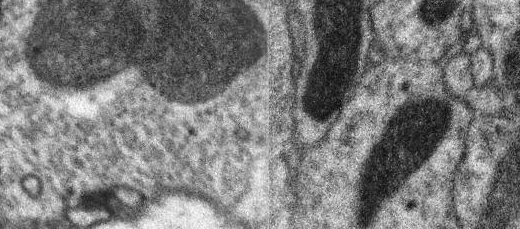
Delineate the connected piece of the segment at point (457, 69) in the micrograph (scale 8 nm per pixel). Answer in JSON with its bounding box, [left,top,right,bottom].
[445,51,474,102]

